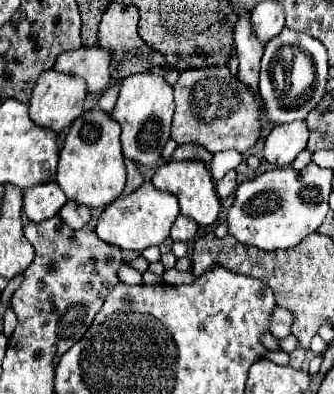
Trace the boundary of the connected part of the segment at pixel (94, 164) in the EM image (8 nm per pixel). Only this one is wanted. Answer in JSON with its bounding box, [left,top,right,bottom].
[56,112,126,208]

